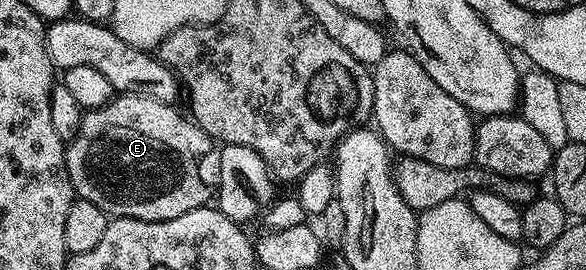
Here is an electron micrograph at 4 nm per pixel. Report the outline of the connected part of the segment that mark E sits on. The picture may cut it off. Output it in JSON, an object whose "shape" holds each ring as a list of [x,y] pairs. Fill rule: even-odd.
{"shape":[[[119,93],[112,98],[111,102],[105,104],[104,107],[93,107],[84,110],[83,119],[79,122],[79,133],[69,140],[66,144],[67,149],[67,172],[69,173],[69,181],[73,185],[76,196],[85,201],[89,201],[93,205],[97,205],[109,217],[118,217],[121,219],[140,219],[141,221],[165,221],[173,217],[181,217],[181,213],[189,213],[198,207],[206,207],[212,202],[213,187],[207,184],[207,179],[203,176],[203,162],[207,158],[212,158],[213,140],[195,124],[195,120],[183,115],[178,111],[178,106],[170,103],[162,103],[148,95],[129,95]]]}

